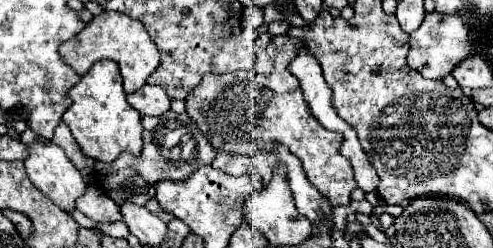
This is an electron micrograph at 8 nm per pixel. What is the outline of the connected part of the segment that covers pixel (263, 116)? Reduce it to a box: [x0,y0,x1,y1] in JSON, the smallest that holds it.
[185,32,357,206]

